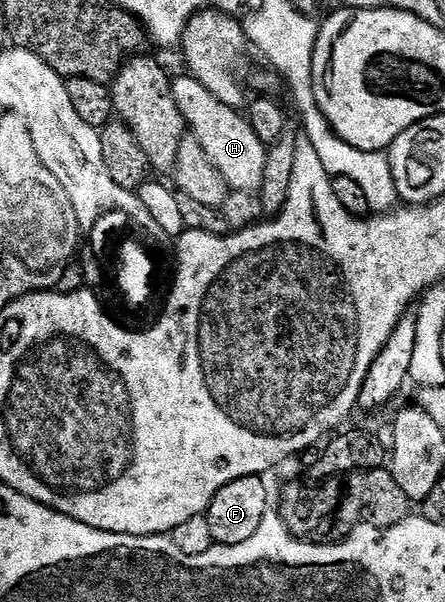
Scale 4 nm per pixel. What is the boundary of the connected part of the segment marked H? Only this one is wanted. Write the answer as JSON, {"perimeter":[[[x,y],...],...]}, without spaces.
{"perimeter":[[[189,76],[173,79],[172,96],[176,100],[176,108],[180,108],[184,116],[189,133],[194,134],[208,160],[223,174],[229,189],[257,191],[264,179],[268,146],[256,136],[247,115],[233,106],[220,104],[220,100],[200,84],[200,80]]]}

